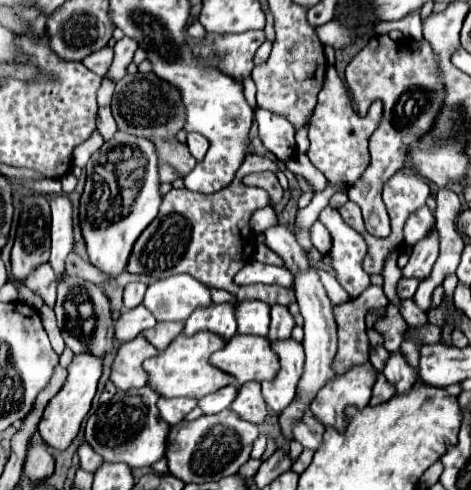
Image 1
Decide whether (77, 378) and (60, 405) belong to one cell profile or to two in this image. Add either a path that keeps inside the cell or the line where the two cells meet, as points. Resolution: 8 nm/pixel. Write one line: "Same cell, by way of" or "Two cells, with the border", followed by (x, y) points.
Same cell, by way of (75, 394)

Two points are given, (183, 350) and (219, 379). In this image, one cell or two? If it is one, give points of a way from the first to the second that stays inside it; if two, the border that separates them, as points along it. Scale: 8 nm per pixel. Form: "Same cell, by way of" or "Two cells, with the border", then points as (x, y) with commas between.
Same cell, by way of (213, 371)

